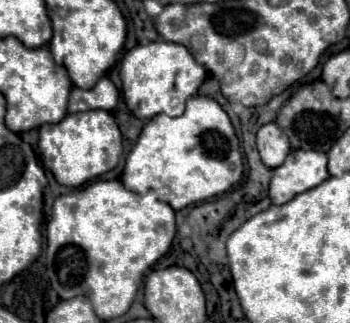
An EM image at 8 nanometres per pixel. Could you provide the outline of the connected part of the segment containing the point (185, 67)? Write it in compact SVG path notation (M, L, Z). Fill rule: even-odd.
M156 40L128 50L120 66L124 102L128 110L140 120L150 120L160 112L172 118L180 116L186 108L186 100L198 92L206 76L206 68L194 60L186 46L166 40Z

